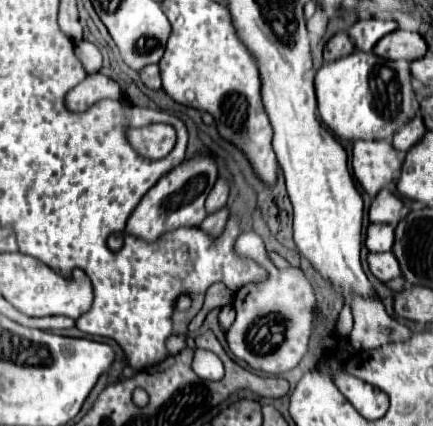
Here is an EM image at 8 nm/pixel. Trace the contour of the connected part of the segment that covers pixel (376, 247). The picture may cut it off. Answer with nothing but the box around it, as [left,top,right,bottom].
[365,224,393,252]

